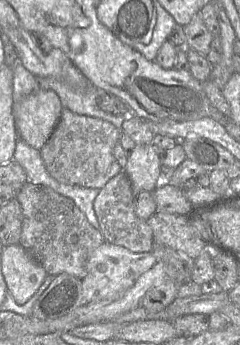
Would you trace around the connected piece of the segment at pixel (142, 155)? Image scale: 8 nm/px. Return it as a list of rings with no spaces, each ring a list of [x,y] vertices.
[[[136,144],[127,157],[124,173],[132,189],[153,192],[162,181],[159,154],[152,144]]]

